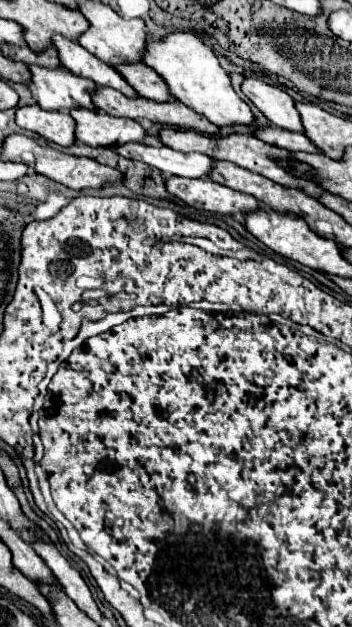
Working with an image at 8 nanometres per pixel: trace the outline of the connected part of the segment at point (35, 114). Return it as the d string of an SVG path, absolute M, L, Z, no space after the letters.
M39 105L17 107L17 125L31 133L45 137L61 147L69 147L75 141L75 123L69 113L61 111L45 111Z

